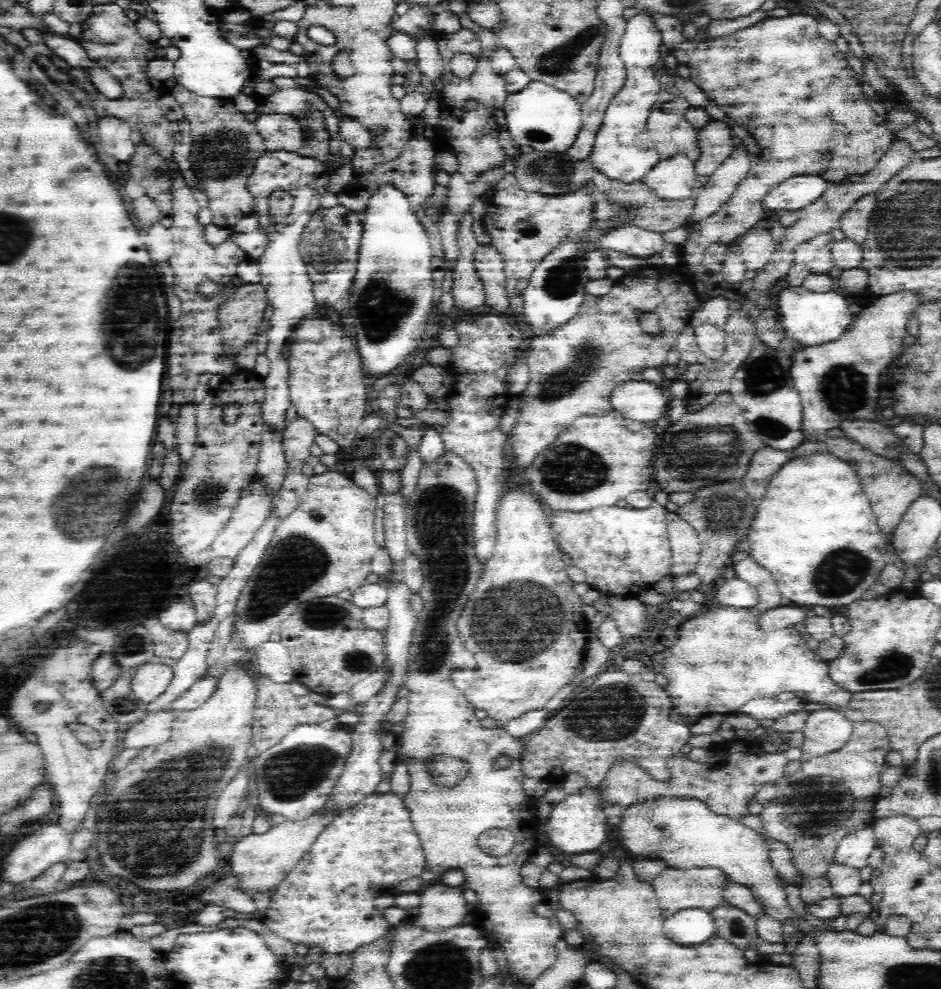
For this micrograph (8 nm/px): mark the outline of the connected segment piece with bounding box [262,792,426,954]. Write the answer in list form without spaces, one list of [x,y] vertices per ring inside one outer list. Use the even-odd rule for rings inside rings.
[[[392,792],[374,794],[346,808],[330,822],[330,826],[318,836],[312,850],[306,852],[306,856],[298,862],[298,866],[276,888],[276,894],[272,896],[272,902],[262,922],[266,930],[276,934],[278,938],[292,942],[294,946],[302,944],[308,950],[316,946],[322,952],[354,954],[358,948],[372,944],[380,940],[384,934],[388,934],[390,924],[384,920],[384,914],[374,908],[374,900],[386,896],[386,892],[398,886],[400,882],[424,876],[426,876],[426,852],[414,828],[414,820],[406,800]]]

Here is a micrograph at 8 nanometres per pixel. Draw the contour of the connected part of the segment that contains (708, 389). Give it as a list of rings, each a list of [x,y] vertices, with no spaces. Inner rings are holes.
[[[736,310],[730,312],[730,318],[724,326],[726,330],[726,346],[724,346],[724,354],[718,360],[706,360],[704,364],[692,364],[686,370],[686,384],[690,386],[690,392],[686,396],[686,412],[688,416],[692,412],[702,412],[702,408],[714,404],[714,400],[722,394],[730,394],[732,388],[732,378],[736,374],[736,370],[742,366],[744,358],[750,356],[750,348],[754,344],[754,332],[756,332],[756,324],[752,324],[750,320],[750,312],[744,310]]]

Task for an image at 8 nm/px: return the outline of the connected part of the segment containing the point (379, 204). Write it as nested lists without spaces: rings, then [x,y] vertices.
[[[382,186],[366,208],[364,236],[354,286],[348,294],[348,320],[354,326],[358,352],[368,384],[388,376],[428,338],[432,310],[432,246],[416,218],[416,206],[394,186]]]

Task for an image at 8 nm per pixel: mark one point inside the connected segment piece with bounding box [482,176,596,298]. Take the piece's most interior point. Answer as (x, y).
(523, 226)

